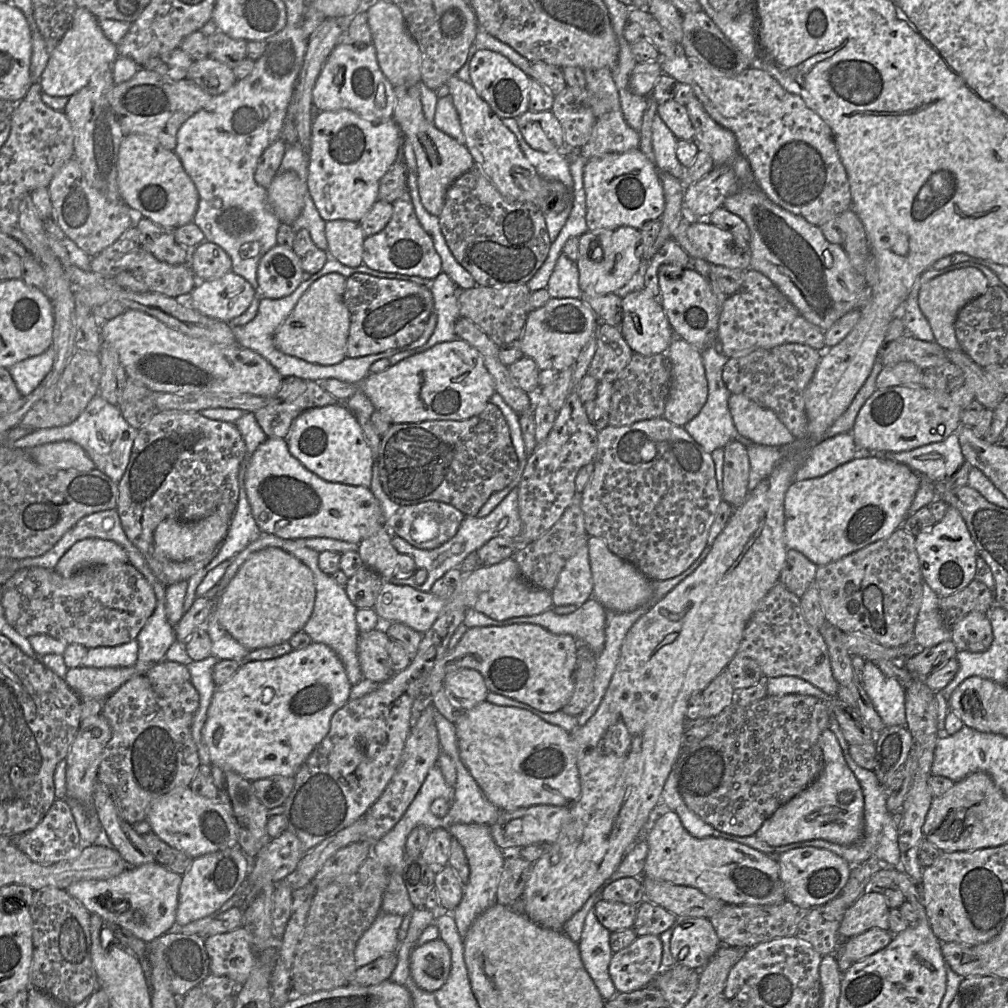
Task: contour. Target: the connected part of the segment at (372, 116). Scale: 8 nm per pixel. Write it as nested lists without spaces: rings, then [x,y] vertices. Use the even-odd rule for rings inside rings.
[[[342,39],[326,59],[312,89],[312,105],[318,112],[347,109],[369,122],[391,119],[395,104],[394,87],[380,70],[372,43],[352,44]],[[380,84],[383,84],[385,94],[382,105],[376,103]]]

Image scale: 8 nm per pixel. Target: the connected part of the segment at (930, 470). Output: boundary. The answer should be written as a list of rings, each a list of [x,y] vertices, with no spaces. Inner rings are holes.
[[[957,432],[950,434],[945,440],[940,442],[931,443],[928,445],[920,446],[918,448],[903,451],[903,452],[896,452],[896,453],[886,453],[891,454],[892,459],[897,462],[903,463],[909,466],[913,471],[918,473],[921,477],[927,479],[931,482],[941,482],[946,481],[949,479],[965,462],[965,458],[962,454],[959,438]]]

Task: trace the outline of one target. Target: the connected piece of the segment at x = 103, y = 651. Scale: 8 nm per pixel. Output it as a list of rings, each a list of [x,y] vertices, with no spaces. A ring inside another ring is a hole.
[[[133,639],[117,646],[99,646],[88,648],[80,666],[84,667],[129,667],[138,659],[138,641]]]

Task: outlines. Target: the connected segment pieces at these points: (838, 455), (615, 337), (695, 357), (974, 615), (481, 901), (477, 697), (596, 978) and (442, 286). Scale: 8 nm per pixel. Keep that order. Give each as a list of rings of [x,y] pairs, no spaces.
[[[851,432],[837,434],[814,446],[795,474],[795,481],[821,477],[856,458]]]
[[[599,322],[596,350],[587,374],[598,382],[613,382],[628,364],[633,351],[625,341],[619,327]]]
[[[674,336],[666,351],[671,379],[663,418],[678,426],[684,426],[693,419],[707,400],[708,383],[702,362],[701,350],[695,348],[685,340]]]
[[[970,612],[950,628],[957,651],[983,652],[991,645],[992,628],[984,612]]]
[[[457,823],[448,828],[452,838],[463,847],[468,864],[469,880],[463,886],[463,895],[458,906],[451,912],[459,935],[464,938],[474,920],[495,903],[497,886],[505,861],[505,853],[493,840],[490,826],[479,823]]]
[[[469,668],[448,674],[444,679],[444,687],[463,712],[485,701],[488,693],[483,676]]]
[[[592,907],[585,918],[578,946],[584,968],[605,1002],[618,993],[608,972],[613,953],[609,945],[610,933],[600,924]]]
[[[441,271],[431,282],[429,288],[434,299],[433,312],[437,316],[436,327],[429,340],[421,347],[403,350],[389,358],[395,364],[411,355],[423,352],[437,343],[459,339],[455,335],[455,323],[461,317],[458,295],[460,289],[449,276]]]

